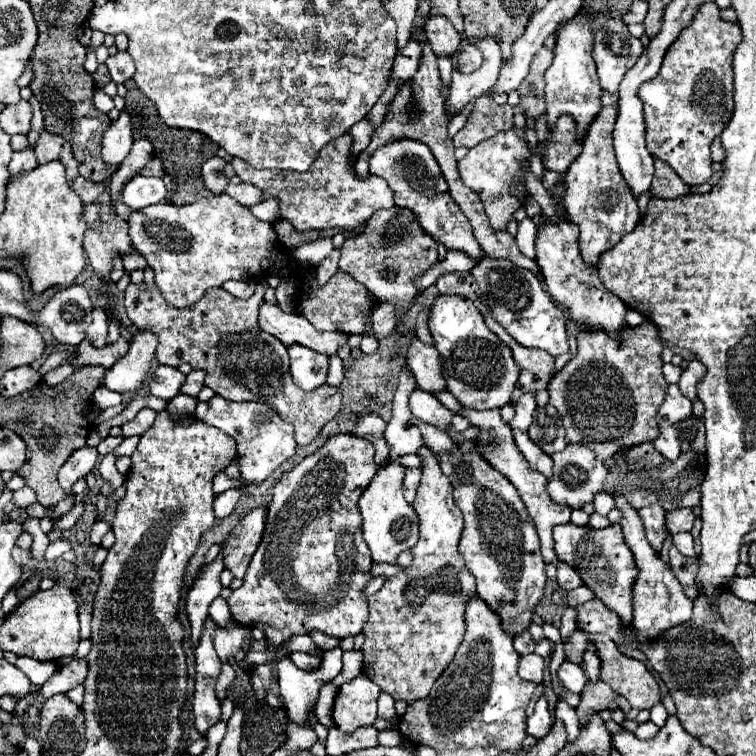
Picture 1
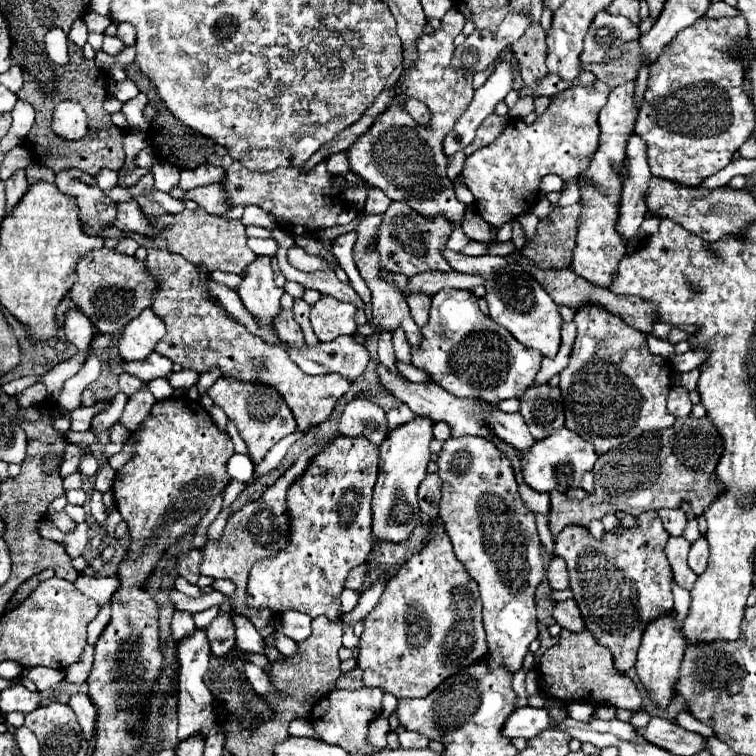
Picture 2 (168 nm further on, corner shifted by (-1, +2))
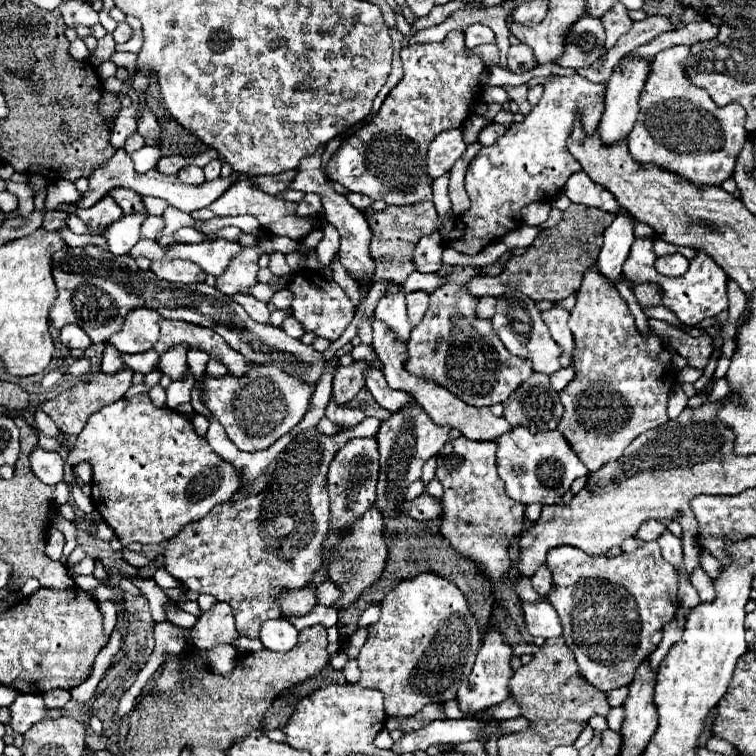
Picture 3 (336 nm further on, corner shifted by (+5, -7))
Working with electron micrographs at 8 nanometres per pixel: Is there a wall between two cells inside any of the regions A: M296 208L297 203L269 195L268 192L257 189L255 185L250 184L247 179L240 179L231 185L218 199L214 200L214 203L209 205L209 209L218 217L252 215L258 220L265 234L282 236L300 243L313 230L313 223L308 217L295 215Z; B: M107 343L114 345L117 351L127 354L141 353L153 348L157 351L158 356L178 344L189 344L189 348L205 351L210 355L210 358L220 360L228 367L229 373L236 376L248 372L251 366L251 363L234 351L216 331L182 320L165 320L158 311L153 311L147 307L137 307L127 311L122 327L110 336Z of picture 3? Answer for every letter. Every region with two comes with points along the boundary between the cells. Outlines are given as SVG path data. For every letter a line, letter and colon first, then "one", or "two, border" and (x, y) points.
A: one
B: two, border (163, 319), (160, 322), (159, 338), (153, 345), (153, 348)

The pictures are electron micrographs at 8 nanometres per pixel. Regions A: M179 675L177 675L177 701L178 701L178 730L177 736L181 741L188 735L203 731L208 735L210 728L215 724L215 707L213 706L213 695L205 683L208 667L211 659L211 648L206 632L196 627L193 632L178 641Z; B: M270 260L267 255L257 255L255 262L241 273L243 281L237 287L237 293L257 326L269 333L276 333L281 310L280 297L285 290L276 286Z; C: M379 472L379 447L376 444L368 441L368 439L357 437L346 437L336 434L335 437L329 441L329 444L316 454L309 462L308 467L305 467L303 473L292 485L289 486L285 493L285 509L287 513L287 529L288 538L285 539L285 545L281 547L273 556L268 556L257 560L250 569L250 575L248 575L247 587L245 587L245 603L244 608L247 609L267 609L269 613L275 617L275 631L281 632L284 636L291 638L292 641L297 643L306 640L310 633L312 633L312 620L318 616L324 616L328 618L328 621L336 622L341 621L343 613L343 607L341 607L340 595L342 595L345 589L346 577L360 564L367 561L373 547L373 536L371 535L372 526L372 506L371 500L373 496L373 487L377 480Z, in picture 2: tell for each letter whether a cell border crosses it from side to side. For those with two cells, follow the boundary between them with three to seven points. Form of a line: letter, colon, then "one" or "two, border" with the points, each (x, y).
A: one
B: one
C: two, border (276, 618), (289, 609), (296, 609), (306, 613), (312, 619)

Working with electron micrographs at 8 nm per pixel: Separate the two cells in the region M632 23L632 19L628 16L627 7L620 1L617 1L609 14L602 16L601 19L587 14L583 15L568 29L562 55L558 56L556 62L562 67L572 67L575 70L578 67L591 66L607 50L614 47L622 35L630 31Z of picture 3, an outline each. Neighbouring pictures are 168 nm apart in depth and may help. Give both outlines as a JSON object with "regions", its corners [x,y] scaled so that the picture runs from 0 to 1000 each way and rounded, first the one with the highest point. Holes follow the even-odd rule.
{"regions":[[[[816,1],[806,19],[796,21],[794,28],[800,38],[799,63],[802,67],[812,62],[817,52],[833,41],[837,30],[831,21],[829,9],[820,1]]],[[[771,20],[751,38],[743,73],[738,74],[735,82],[743,89],[761,93],[782,87],[802,69],[800,49],[794,25]]]]}

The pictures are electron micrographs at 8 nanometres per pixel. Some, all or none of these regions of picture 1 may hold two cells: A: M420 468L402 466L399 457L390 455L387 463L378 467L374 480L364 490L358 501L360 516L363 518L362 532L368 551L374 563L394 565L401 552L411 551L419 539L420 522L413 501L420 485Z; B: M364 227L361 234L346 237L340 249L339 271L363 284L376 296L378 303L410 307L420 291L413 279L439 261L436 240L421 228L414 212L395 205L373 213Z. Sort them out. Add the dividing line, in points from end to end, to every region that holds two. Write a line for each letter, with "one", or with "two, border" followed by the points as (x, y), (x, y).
A: two, border (406, 468), (402, 481), (402, 490), (403, 496), (411, 504)
B: one

